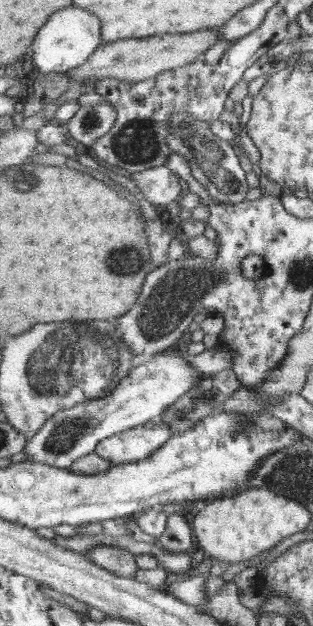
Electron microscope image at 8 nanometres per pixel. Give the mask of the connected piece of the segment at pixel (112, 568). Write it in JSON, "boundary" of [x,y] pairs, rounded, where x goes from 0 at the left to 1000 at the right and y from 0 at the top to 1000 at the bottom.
{"boundary":[[[313,867],[278,879],[275,887],[326,907],[387,922],[431,923],[444,904],[435,888],[403,877]]]}

